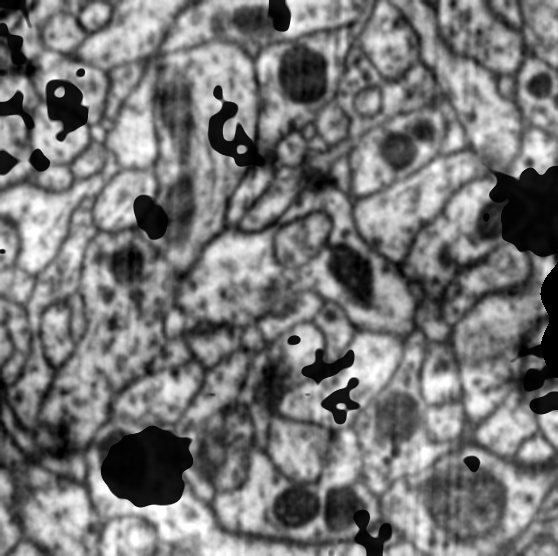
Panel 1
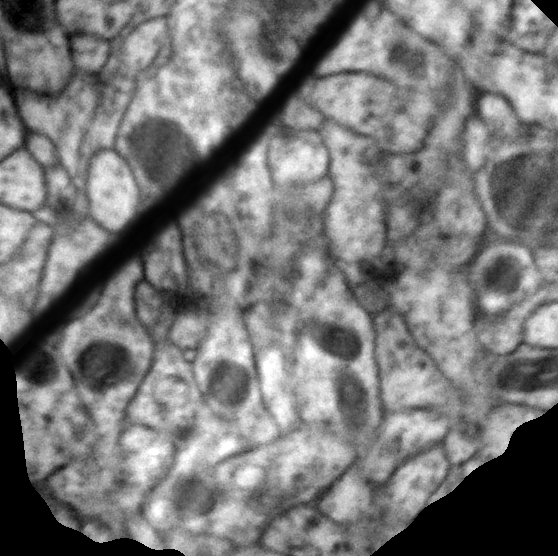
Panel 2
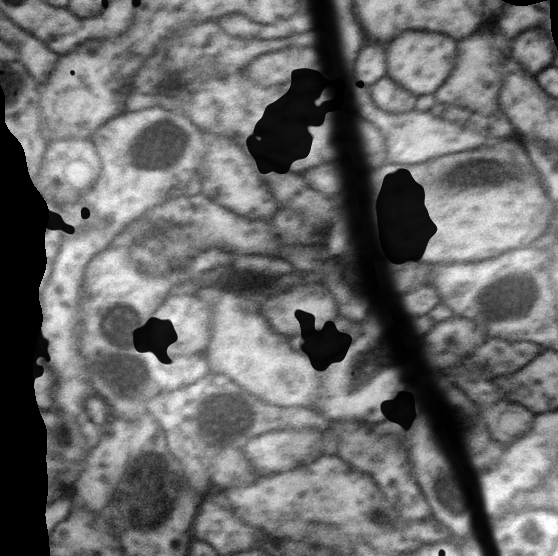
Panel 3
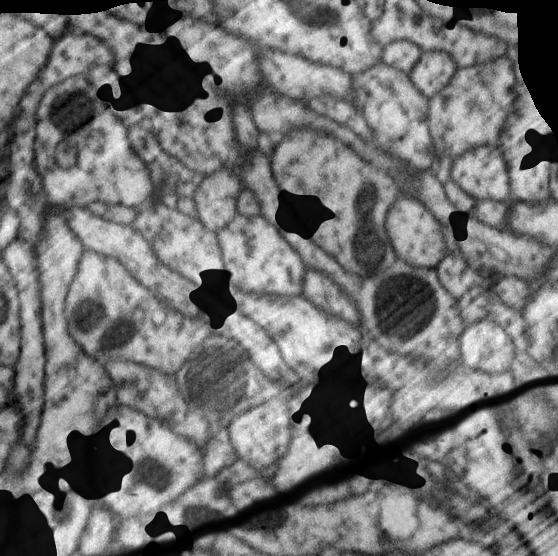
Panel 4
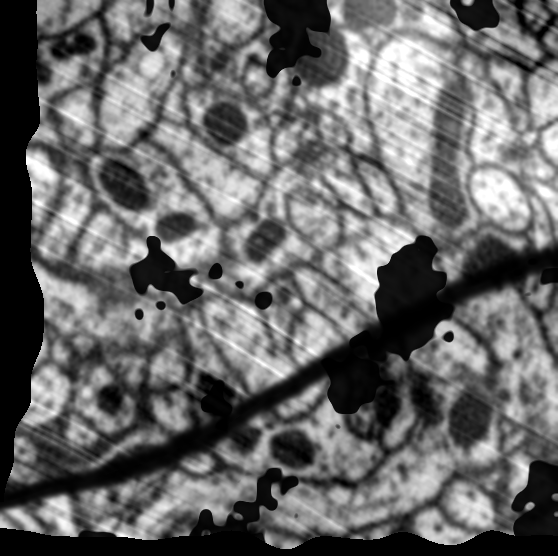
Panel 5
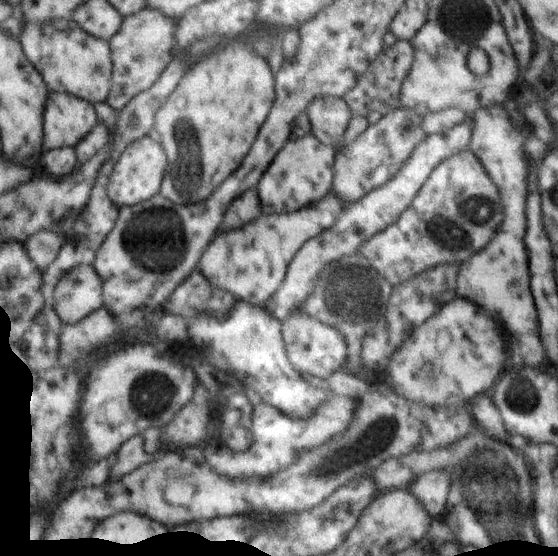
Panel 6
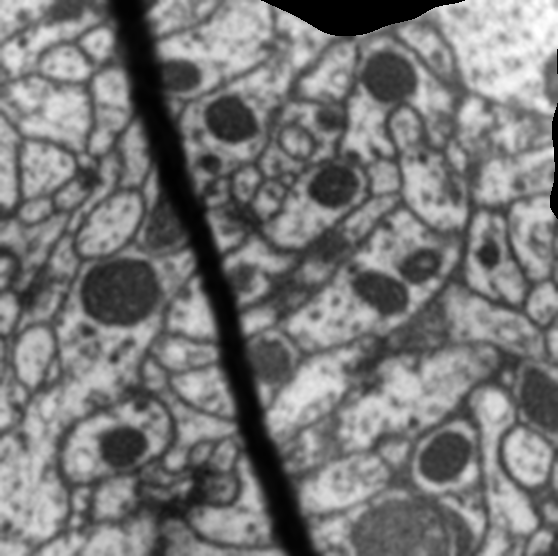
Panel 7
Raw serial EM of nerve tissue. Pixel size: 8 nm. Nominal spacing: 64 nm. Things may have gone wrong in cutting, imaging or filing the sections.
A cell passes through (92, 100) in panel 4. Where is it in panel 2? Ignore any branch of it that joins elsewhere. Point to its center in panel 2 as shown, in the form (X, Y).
(188, 504)

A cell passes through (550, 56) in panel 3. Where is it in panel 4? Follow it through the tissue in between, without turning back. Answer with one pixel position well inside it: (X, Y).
(430, 73)

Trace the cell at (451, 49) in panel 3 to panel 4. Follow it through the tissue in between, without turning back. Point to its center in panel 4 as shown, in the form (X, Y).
(480, 174)

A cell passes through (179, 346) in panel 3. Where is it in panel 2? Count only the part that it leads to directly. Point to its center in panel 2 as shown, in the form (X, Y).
(355, 101)

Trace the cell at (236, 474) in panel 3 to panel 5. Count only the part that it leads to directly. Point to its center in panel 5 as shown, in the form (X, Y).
(174, 411)

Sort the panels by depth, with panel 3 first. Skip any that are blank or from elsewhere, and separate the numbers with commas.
3, 1, 5, 2, 7, 6, 4

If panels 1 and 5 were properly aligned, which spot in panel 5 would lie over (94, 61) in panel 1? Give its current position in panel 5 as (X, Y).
(535, 64)

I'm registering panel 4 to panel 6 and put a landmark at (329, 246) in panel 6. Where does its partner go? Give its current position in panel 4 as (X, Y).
(230, 327)

